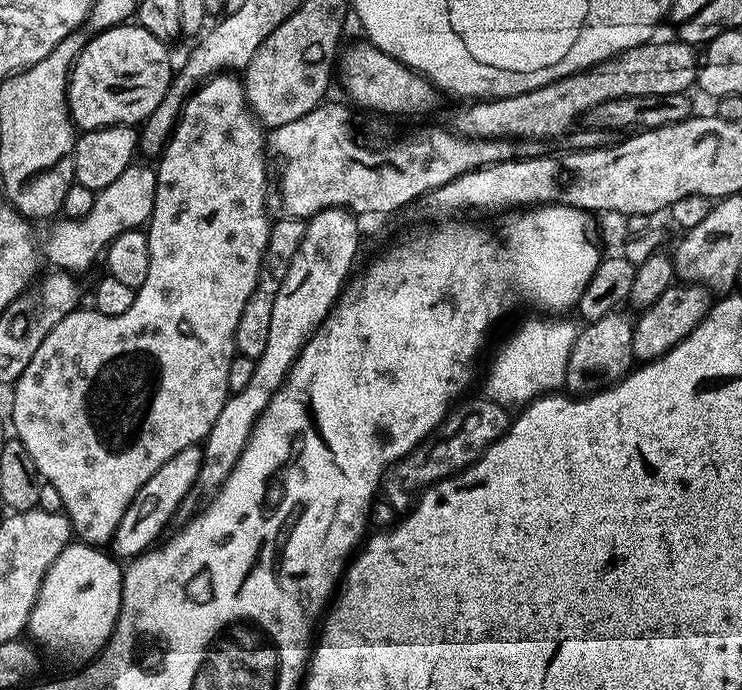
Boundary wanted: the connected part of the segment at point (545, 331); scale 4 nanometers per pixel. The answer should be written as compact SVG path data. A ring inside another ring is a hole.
M539 314L533 320L524 320L516 328L516 333L501 346L488 368L488 377L484 380L487 399L501 404L503 408L511 409L512 404L523 406L539 400L541 396L555 393L564 388L566 378L566 362L570 358L570 350L576 341L577 325L572 325L568 318L549 318Z

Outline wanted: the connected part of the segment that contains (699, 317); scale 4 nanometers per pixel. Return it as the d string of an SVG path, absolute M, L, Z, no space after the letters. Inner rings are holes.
M672 283L650 307L635 317L632 326L632 355L637 361L657 360L666 355L678 342L682 342L710 314L714 293L700 284Z

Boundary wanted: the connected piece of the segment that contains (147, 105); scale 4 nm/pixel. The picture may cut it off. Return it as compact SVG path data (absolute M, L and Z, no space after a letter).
M135 22L115 24L113 28L107 28L105 32L95 33L78 54L76 65L72 68L71 76L68 77L68 113L72 115L73 125L75 125L77 129L89 132L95 128L108 128L111 124L136 126L143 122L143 120L155 110L158 102L162 102L162 98L166 98L166 90L172 85L174 64L172 68L172 56L168 52L171 52L169 45L163 44L158 38L154 38L154 34L150 34L150 30L146 30L141 24Z

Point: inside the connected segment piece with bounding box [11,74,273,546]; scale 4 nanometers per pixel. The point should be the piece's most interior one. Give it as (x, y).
(106, 399)

